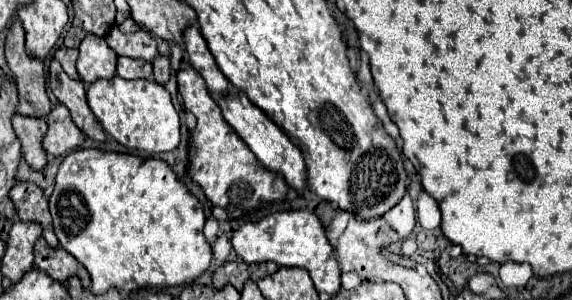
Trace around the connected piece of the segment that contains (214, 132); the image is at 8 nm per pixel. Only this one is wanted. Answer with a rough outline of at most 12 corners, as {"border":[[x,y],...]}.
{"border":[[194,68],[176,74],[196,116],[190,176],[244,216],[288,184],[236,136]]}

